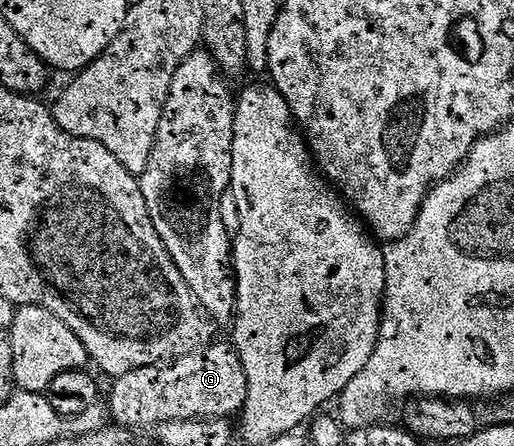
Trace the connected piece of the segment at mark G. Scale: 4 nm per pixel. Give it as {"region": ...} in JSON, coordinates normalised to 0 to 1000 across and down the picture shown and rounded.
{"region":[[[426,771],[399,776],[385,791],[350,803],[342,812],[286,821],[274,830],[263,830],[259,839],[243,839],[224,859],[226,868],[220,870],[218,892],[214,892],[224,944],[243,960],[257,955],[307,960],[317,946],[339,942],[449,939],[451,928],[465,930],[482,906],[482,832],[467,809],[465,791],[449,774],[444,776],[426,776]]]}

